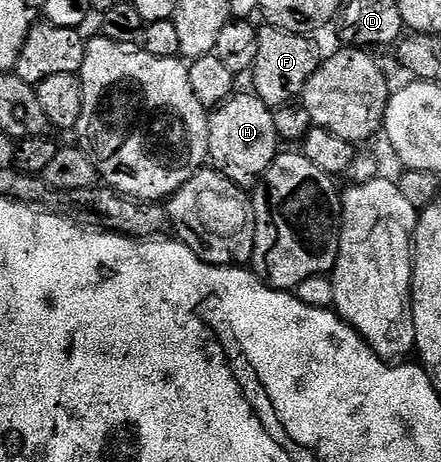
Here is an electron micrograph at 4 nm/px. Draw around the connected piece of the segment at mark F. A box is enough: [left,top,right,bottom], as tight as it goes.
[252,24,320,108]

